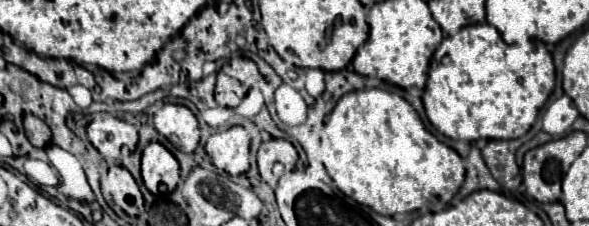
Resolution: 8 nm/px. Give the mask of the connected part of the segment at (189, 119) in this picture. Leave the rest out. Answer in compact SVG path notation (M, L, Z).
M167 103L155 113L155 129L177 149L193 153L199 145L201 129L195 113L183 105Z

